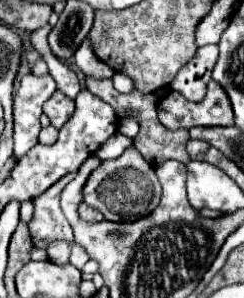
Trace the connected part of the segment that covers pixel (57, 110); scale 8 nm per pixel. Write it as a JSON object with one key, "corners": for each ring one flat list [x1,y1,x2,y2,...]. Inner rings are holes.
{"corners":[[55,91,47,101,45,101,45,115,51,119,51,125,61,129,67,119,73,115,73,109,75,109,75,103,65,97,61,91]]}

